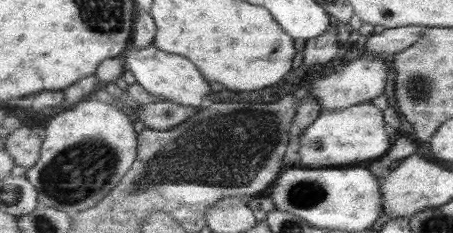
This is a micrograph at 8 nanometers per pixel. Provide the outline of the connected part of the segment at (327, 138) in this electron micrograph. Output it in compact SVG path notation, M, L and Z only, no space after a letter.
M371 102L361 103L347 109L325 109L320 116L299 136L301 165L309 167L335 167L355 165L369 159L377 159L391 149L387 135L384 111Z

